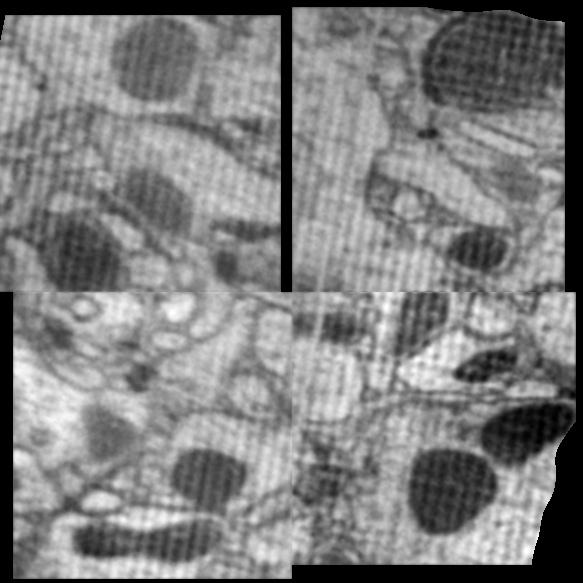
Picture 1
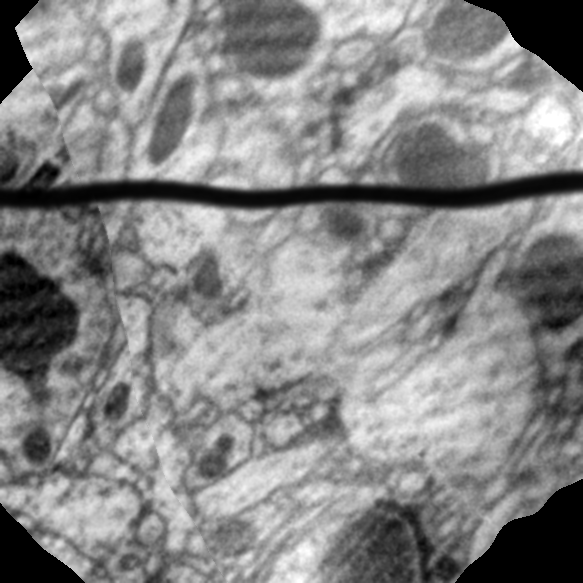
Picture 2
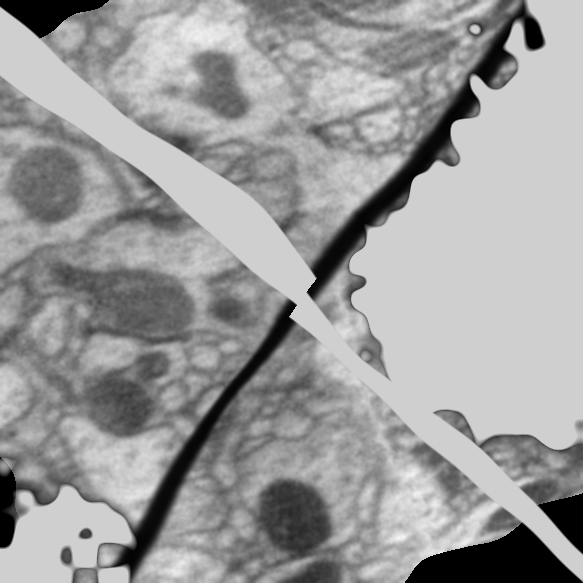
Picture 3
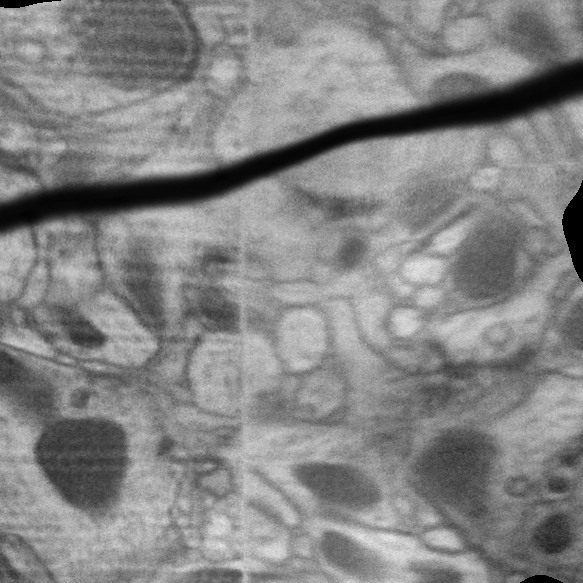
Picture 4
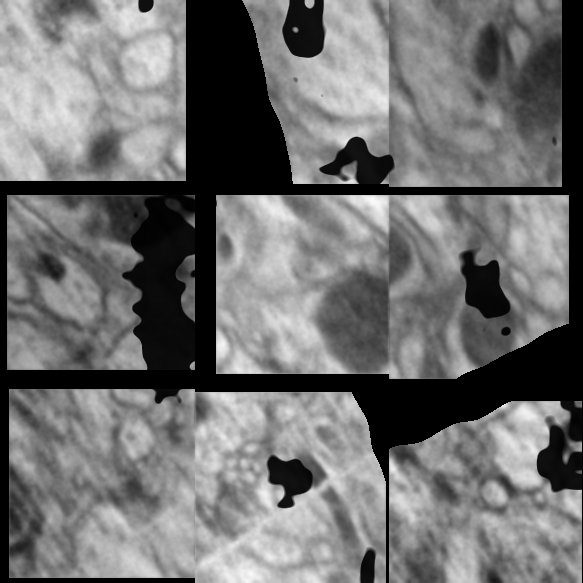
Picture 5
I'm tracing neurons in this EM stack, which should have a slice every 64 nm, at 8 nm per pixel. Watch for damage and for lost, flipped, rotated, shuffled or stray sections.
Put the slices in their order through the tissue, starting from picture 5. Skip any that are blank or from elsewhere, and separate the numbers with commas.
5, 2, 4, 1, 3

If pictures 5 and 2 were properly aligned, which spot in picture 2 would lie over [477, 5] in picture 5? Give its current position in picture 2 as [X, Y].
[386, 212]

